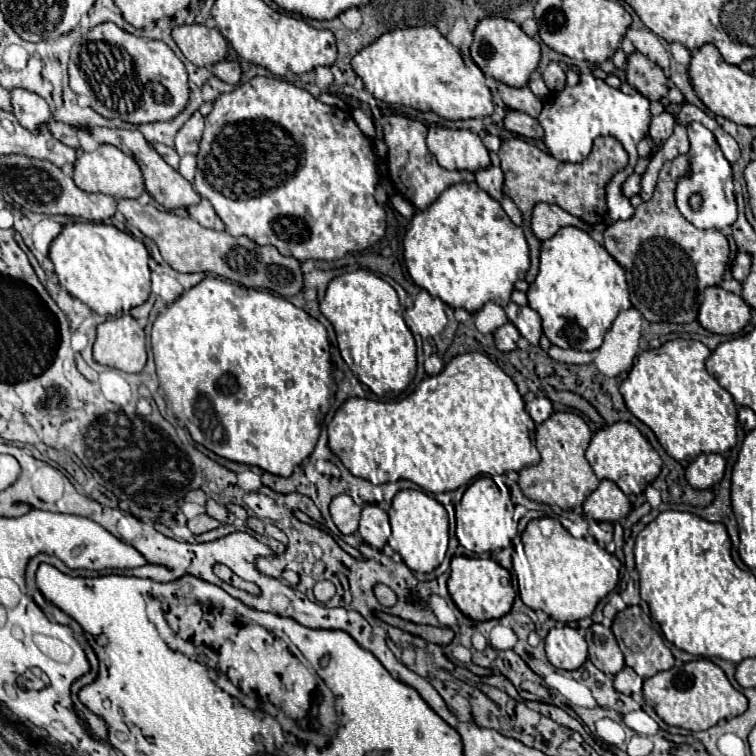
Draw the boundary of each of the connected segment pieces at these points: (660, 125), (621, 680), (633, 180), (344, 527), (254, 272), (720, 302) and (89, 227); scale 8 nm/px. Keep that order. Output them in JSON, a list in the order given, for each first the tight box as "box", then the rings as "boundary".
[{"box":[650,111,676,151],"boundary":[[[664,111],[662,115],[658,115],[658,117],[652,119],[652,123],[650,123],[650,137],[652,137],[654,145],[656,145],[654,151],[658,149],[660,143],[664,143],[664,141],[672,135],[674,125],[676,125],[674,115],[672,115],[672,113],[666,113],[666,111]]]},{"box":[614,667,644,703],"boundary":[[[624,667],[614,679],[614,689],[624,695],[630,695],[634,701],[642,703],[642,683],[644,683],[644,679],[638,677],[634,673],[634,669]]]},{"box":[622,173,640,197],"boundary":[[[632,173],[626,181],[624,181],[624,185],[622,185],[622,193],[626,195],[626,197],[632,197],[632,195],[636,195],[640,191],[640,177],[636,175],[636,173]]]},{"box":[330,493,362,535],"boundary":[[[344,493],[336,495],[330,503],[332,521],[344,535],[352,535],[358,531],[360,513],[362,513],[362,509],[352,501],[350,495],[344,495]]]},{"box":[118,199,302,297],"boundary":[[[118,199],[118,211],[122,211],[122,215],[126,217],[126,221],[130,225],[134,225],[136,229],[140,229],[146,237],[150,237],[158,247],[160,253],[164,257],[164,261],[180,271],[180,273],[216,273],[228,281],[240,283],[244,287],[254,287],[254,289],[270,289],[282,297],[292,297],[302,289],[302,271],[300,265],[294,257],[284,257],[278,253],[276,247],[258,247],[254,241],[250,241],[248,237],[232,237],[226,231],[214,231],[214,229],[206,229],[200,223],[196,223],[190,217],[178,217],[172,211],[160,211],[154,205],[140,205],[136,199]]]},{"box":[698,287,750,335],"boundary":[[[708,287],[704,291],[704,301],[698,309],[698,323],[720,335],[734,335],[746,327],[750,321],[750,307],[742,297],[724,291],[722,287]]]},{"box":[50,223,150,315],"boundary":[[[68,223],[50,245],[60,287],[98,315],[122,315],[150,295],[150,255],[142,241],[106,223]]]}]

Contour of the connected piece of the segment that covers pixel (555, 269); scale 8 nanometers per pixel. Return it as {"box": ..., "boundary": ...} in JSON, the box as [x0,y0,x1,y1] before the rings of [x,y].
{"box":[526,227,630,351],"boundary":[[[562,227],[554,237],[542,241],[540,271],[526,295],[528,305],[542,317],[542,329],[550,343],[574,351],[596,351],[618,313],[630,309],[624,269],[578,227]]]}

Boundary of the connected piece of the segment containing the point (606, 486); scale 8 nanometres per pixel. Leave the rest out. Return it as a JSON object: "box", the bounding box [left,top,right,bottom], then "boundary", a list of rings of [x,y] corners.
{"box":[584,479,632,523],"boundary":[[[604,479],[600,481],[598,489],[590,493],[590,497],[584,501],[584,513],[590,519],[596,521],[610,521],[616,523],[624,519],[632,511],[632,505],[628,497],[616,487],[616,483]]]}

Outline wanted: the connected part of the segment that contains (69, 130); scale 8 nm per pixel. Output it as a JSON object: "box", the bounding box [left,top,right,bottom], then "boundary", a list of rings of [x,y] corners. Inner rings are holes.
{"box":[48,121,80,149],"boundary":[[[50,121],[50,123],[48,123],[48,129],[50,129],[50,133],[52,133],[60,143],[64,143],[64,145],[68,145],[68,147],[74,147],[74,149],[80,147],[74,127],[68,127],[66,123],[60,123],[60,121]]]}

